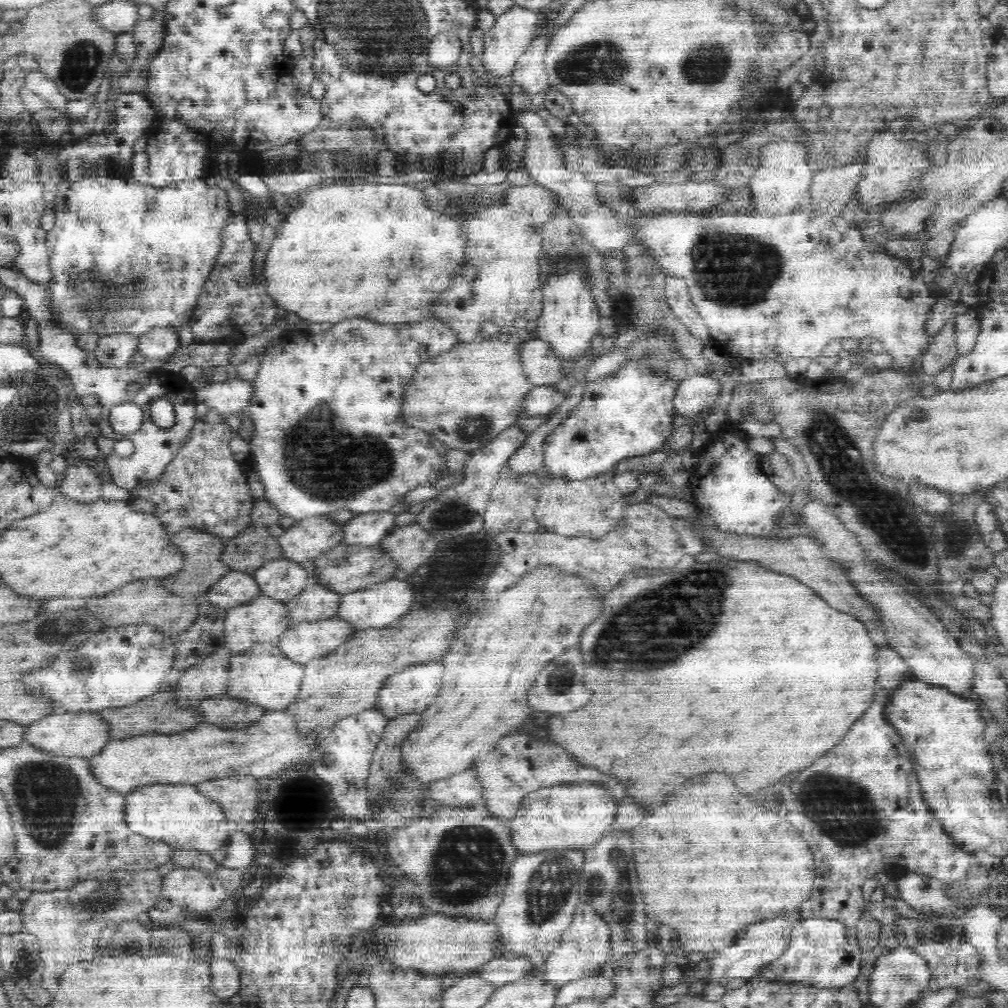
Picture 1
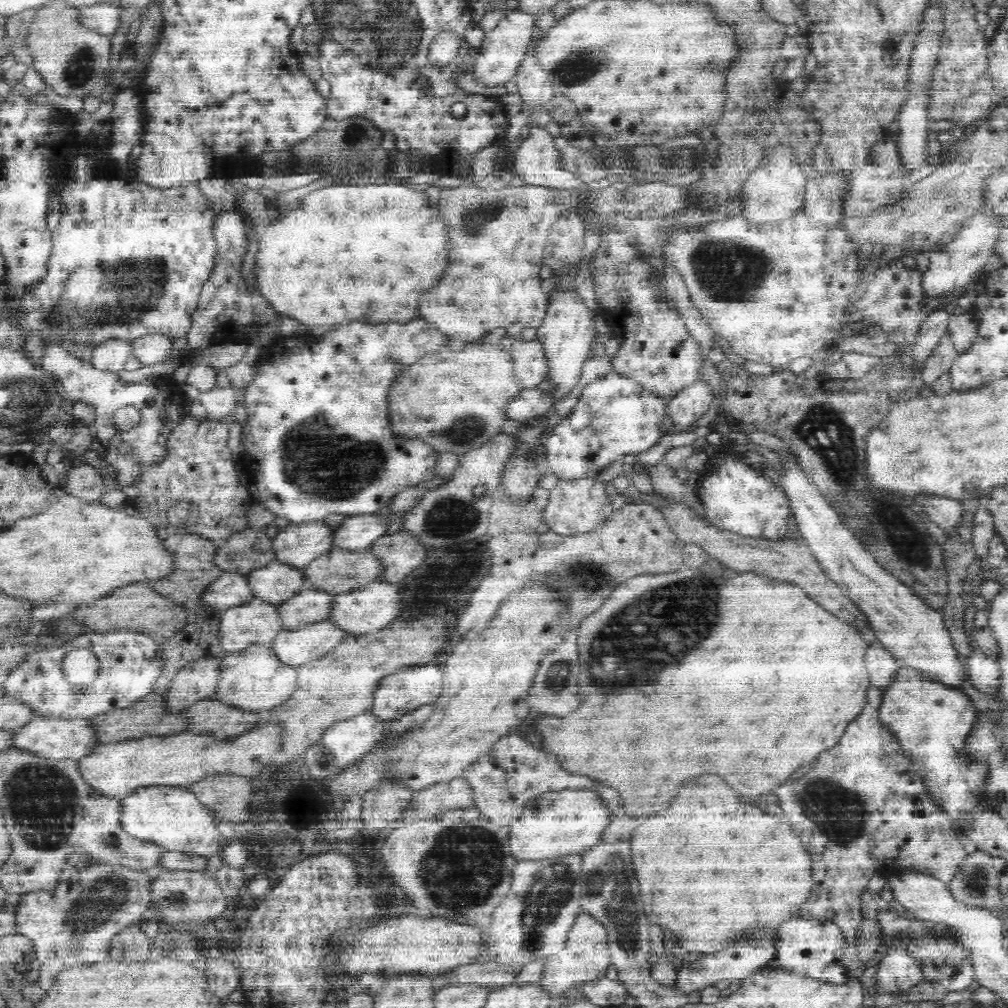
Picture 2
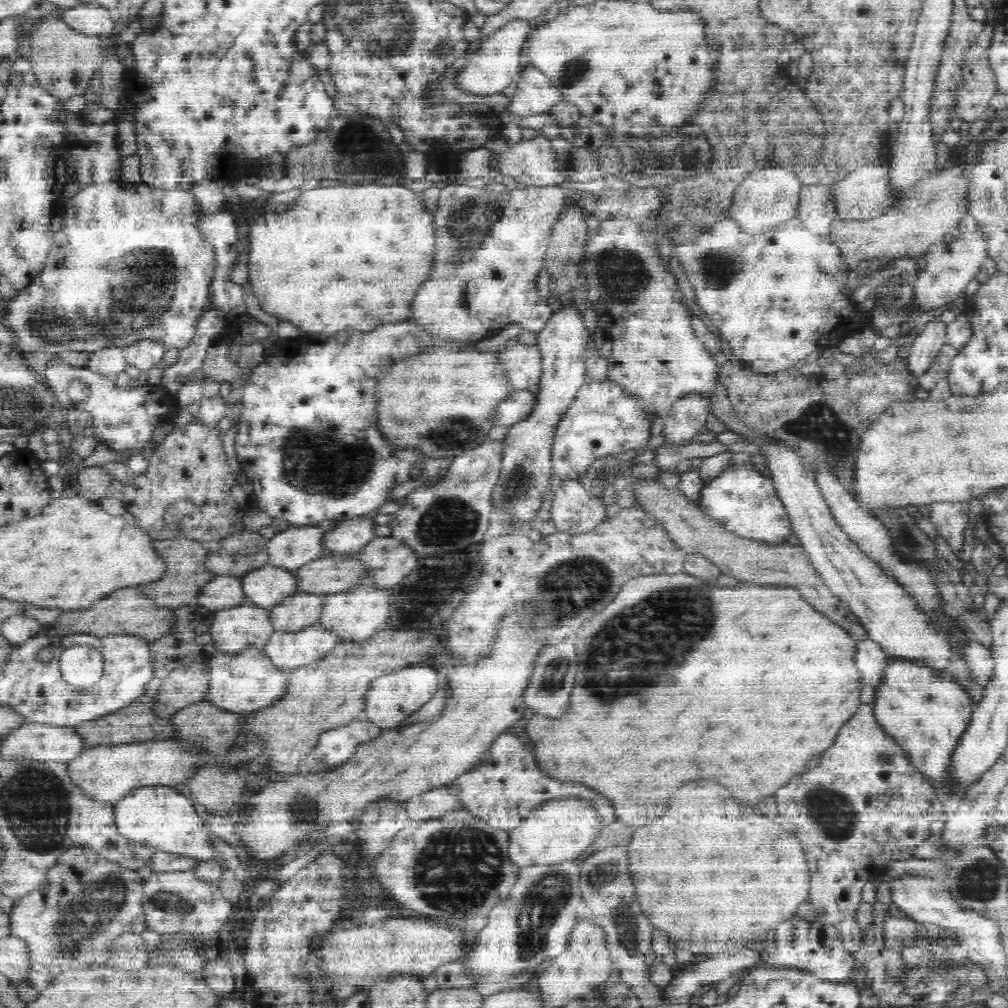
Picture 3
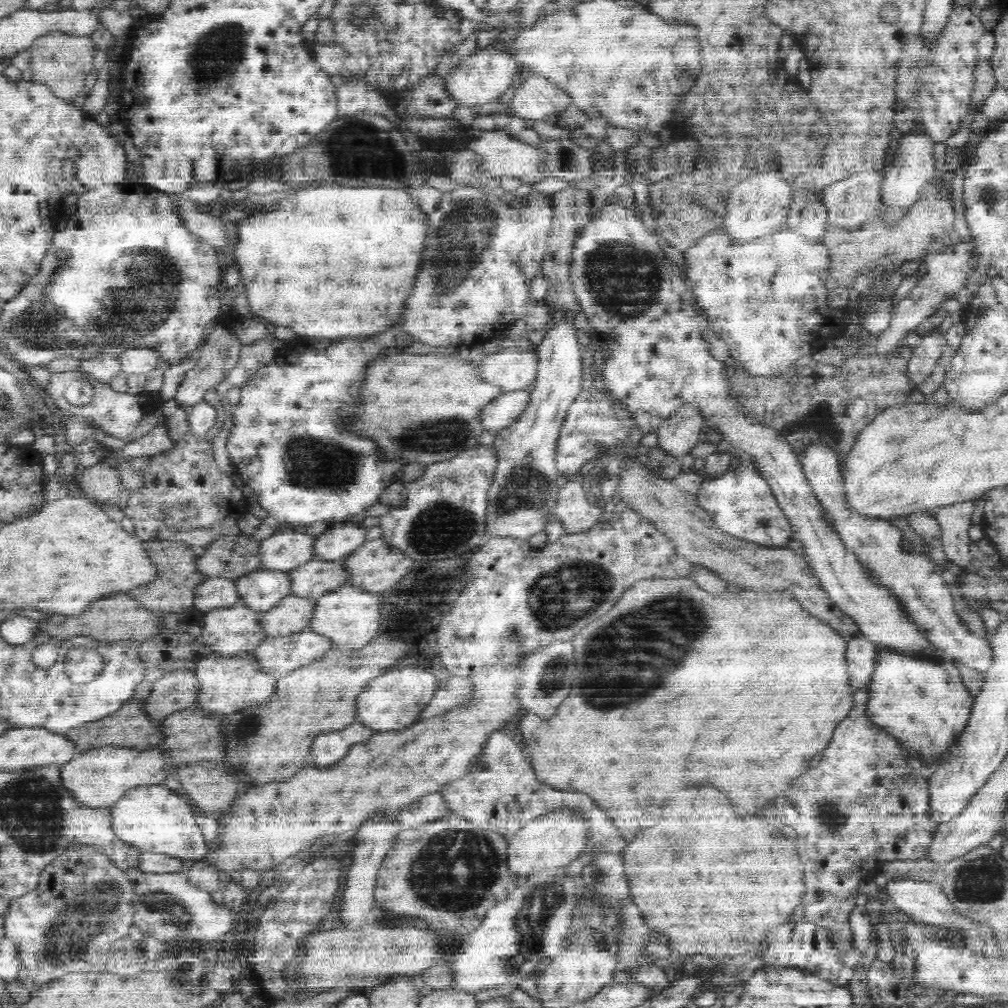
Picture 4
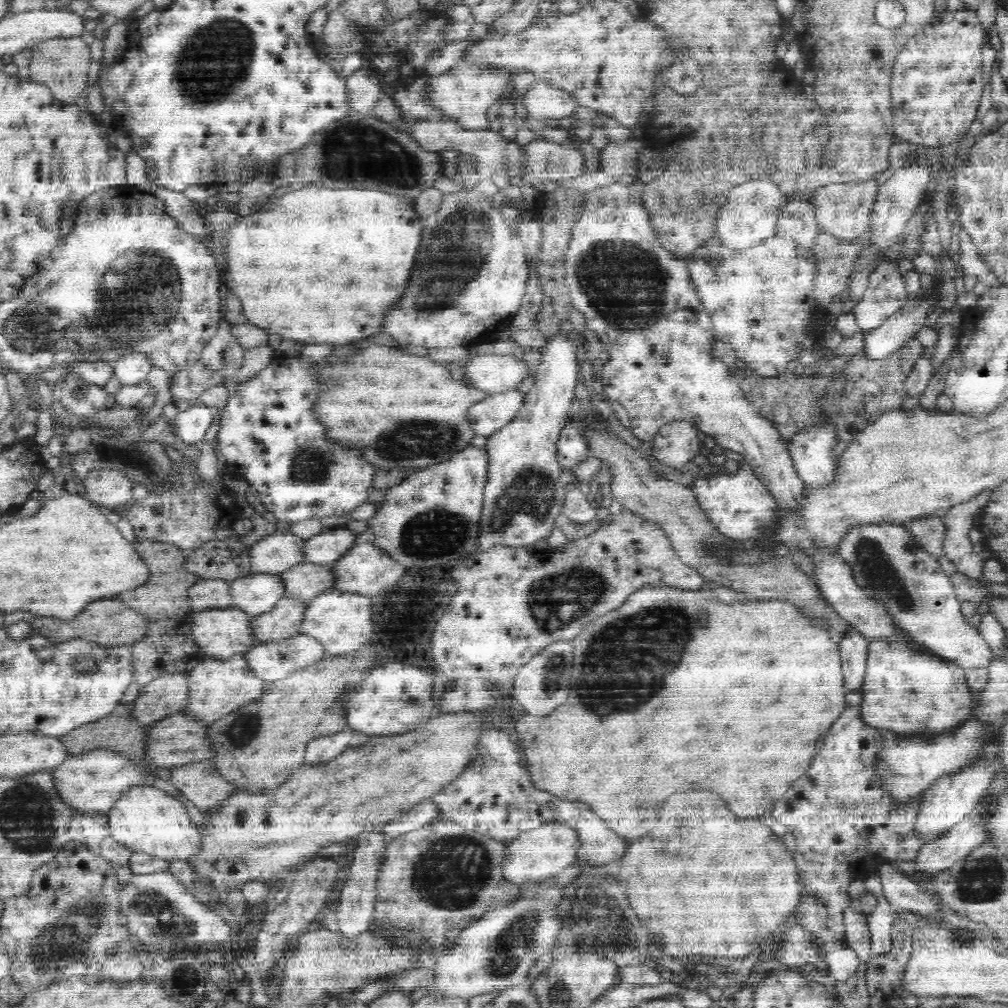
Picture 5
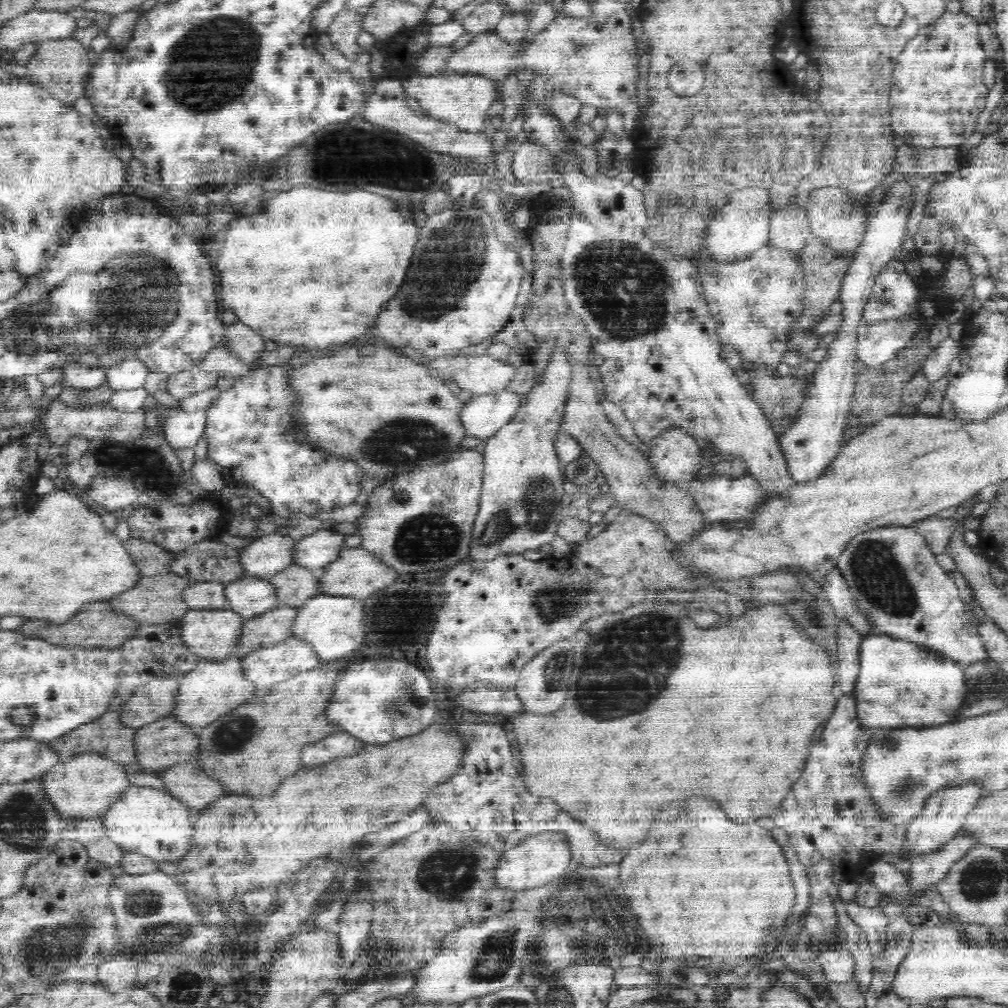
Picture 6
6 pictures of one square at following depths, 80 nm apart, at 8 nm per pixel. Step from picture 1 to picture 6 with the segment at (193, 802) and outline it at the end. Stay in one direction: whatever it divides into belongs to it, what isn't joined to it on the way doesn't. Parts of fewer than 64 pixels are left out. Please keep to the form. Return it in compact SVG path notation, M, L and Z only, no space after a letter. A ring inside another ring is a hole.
M129 786L121 795L120 800L104 814L104 825L108 839L128 853L140 853L162 862L179 861L194 848L193 811L185 802L178 800L172 794L146 786Z

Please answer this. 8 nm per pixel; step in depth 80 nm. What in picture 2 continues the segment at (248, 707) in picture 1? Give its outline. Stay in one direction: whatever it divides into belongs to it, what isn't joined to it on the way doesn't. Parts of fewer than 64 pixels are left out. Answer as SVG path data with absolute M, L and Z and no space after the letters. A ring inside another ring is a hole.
M214 698L196 701L187 708L191 726L195 732L217 732L219 736L234 736L252 729L264 719L264 713L246 710Z

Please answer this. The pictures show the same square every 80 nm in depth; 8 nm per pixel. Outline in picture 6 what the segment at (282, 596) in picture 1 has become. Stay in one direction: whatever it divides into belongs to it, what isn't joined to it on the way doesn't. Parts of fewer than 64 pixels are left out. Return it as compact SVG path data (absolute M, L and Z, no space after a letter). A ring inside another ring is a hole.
M244 576L230 581L225 590L231 609L240 612L246 620L276 608L277 594L277 586L264 576Z

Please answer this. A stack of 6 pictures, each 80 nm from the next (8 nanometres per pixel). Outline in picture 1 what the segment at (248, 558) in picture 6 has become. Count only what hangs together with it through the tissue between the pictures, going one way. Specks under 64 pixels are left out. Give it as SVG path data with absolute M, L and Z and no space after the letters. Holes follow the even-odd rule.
M327 513L297 521L278 539L284 557L303 563L337 547L344 538L345 524L338 524Z

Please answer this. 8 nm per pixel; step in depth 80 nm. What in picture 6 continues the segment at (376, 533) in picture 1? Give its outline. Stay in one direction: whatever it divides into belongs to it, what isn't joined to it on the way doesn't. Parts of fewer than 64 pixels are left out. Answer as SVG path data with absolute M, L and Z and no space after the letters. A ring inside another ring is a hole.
M320 529L298 541L294 547L295 564L316 570L334 562L346 547L346 534L333 529Z

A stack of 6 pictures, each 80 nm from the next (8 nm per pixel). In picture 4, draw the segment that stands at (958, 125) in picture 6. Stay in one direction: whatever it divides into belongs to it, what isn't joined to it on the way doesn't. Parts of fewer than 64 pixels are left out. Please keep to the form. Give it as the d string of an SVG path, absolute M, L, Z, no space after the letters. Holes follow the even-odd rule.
M955 4L954 10L949 14L949 23L944 28L942 36L933 42L933 47L924 47L918 38L910 41L905 46L900 68L898 69L899 83L896 87L896 95L904 100L904 109L896 113L893 118L893 126L901 132L908 130L908 126L914 122L916 114L931 139L936 143L944 142L946 136L954 134L960 127L961 118L968 114L968 100L972 92L972 64L977 56L977 43L984 34L984 24L979 17L974 15L969 6ZM914 64L925 64L927 69L919 76L921 88L917 99L912 99L910 94L914 90Z

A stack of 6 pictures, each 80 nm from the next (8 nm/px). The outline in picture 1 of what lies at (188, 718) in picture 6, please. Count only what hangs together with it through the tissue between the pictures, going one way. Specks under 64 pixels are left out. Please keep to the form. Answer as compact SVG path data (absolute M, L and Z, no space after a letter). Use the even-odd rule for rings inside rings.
M264 644L248 652L236 654L230 661L229 694L236 698L245 698L270 710L286 708L296 702L298 692L302 690L304 664L286 658L278 644Z

